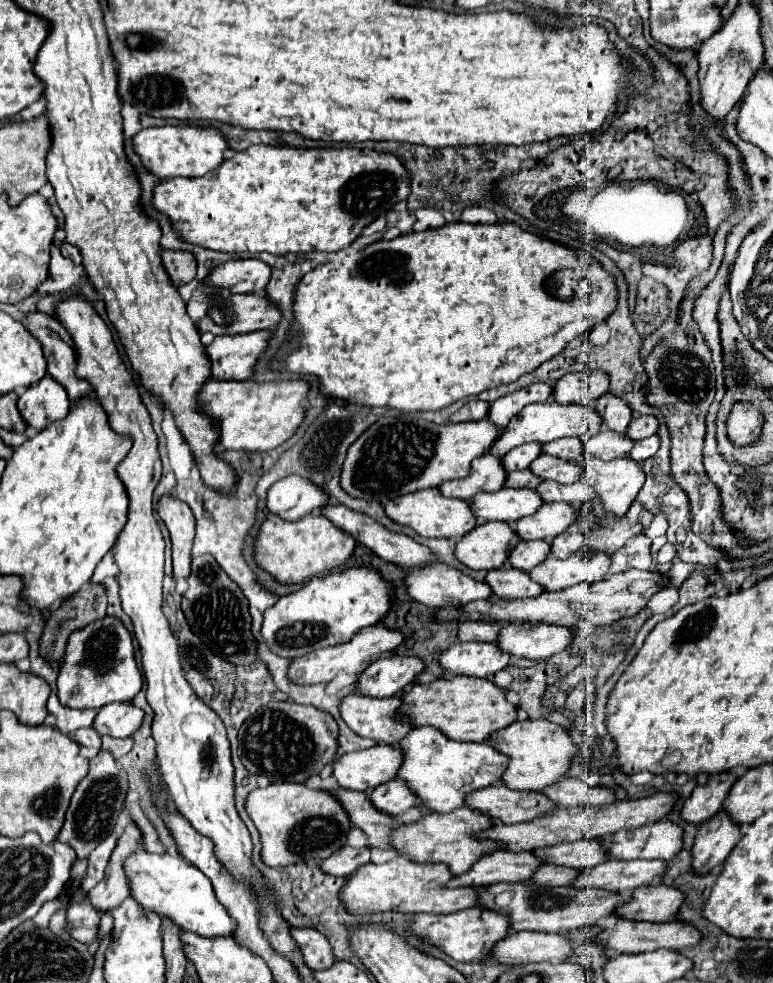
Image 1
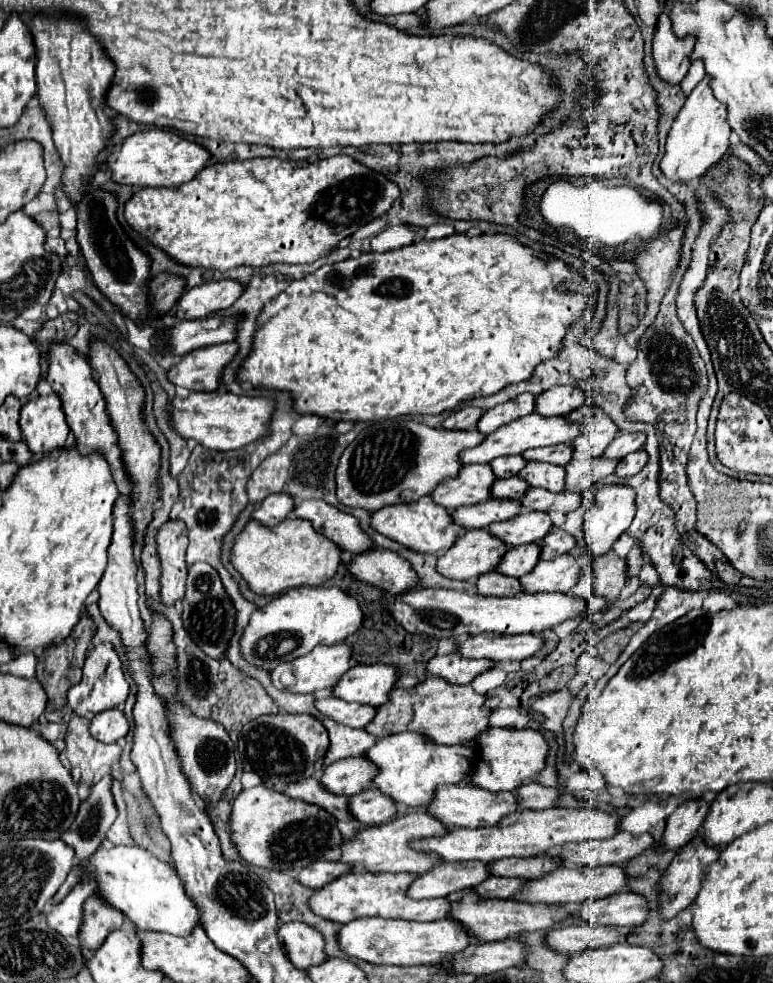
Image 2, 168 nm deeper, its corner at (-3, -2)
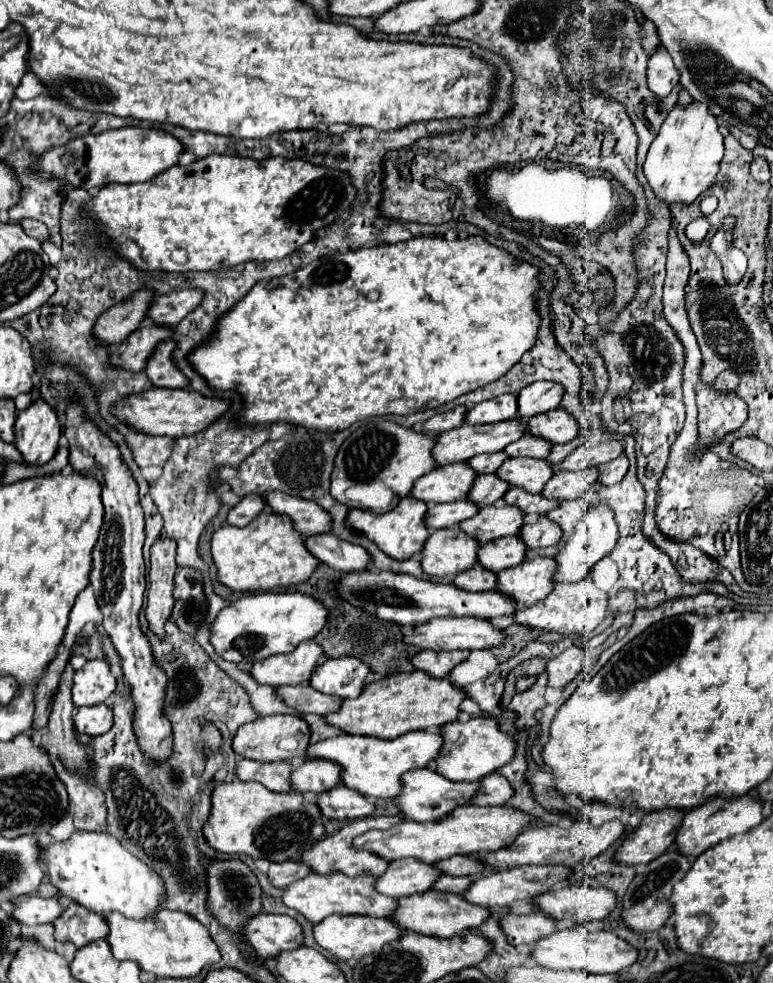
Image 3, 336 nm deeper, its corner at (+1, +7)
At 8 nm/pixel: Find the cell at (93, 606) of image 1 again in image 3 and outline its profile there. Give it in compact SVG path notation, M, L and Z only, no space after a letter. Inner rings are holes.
M60 645L60 653L52 661L52 665L48 665L48 669L44 671L44 677L40 679L40 685L36 689L36 713L34 713L34 723L32 723L34 731L42 729L48 723L48 715L52 711L52 699L56 695L58 681L68 659L70 659L70 651L66 651L66 647Z

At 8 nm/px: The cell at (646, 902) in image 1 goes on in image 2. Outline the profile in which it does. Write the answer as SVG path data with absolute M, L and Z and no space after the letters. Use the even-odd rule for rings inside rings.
M624 890L596 902L584 902L578 910L578 916L588 924L636 928L646 922L648 912L650 908L644 896Z

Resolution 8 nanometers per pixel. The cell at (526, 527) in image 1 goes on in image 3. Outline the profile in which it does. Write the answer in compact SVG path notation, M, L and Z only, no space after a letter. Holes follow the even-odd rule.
M490 505L480 507L472 519L458 523L458 529L462 529L466 535L474 537L482 545L500 537L518 535L522 517L524 513L520 513L520 509L516 509L514 505L504 505L500 509Z

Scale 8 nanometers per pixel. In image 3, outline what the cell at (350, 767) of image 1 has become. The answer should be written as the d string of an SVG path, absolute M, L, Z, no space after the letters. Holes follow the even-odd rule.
M304 761L290 775L290 787L298 793L324 793L336 785L336 765L330 761Z

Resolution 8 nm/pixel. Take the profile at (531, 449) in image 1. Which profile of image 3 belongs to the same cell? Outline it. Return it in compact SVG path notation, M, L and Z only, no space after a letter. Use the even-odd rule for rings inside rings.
M498 451L498 453L486 453L486 455L470 457L466 461L466 465L472 467L474 473L482 475L482 473L494 473L506 459L508 459L508 455L504 451Z

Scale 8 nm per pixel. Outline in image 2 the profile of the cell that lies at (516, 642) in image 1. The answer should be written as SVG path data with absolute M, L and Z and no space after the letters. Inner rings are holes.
M476 634L458 642L458 652L466 658L500 660L524 660L544 648L544 638L538 634Z

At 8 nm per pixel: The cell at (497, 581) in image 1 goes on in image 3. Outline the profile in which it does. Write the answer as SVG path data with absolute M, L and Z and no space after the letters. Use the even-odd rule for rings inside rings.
M476 563L470 569L458 573L452 583L464 591L492 591L496 589L496 573L486 571Z

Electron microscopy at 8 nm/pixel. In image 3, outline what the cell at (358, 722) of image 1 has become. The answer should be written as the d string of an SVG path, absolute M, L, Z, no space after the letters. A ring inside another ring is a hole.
M300 683L296 687L282 685L282 687L276 687L274 691L296 713L328 715L328 713L334 713L336 709L340 709L340 703L342 703L342 699L328 697L326 693L312 689L308 683Z

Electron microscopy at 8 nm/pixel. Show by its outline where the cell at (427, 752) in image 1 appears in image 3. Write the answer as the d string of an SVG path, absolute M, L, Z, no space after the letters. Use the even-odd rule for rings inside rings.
M410 731L396 739L384 741L376 737L362 737L362 735L336 735L322 739L314 745L308 745L306 759L328 759L342 767L340 781L344 787L354 789L362 793L364 797L374 799L386 799L396 797L396 791L400 791L400 775L408 769L420 769L428 767L436 759L436 751L442 745L440 733L432 731Z

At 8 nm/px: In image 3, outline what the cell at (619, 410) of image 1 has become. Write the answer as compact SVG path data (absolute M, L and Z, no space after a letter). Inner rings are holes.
M554 409L530 419L522 419L524 429L528 435L542 437L550 443L566 443L578 435L578 425L574 417L568 417L564 409Z

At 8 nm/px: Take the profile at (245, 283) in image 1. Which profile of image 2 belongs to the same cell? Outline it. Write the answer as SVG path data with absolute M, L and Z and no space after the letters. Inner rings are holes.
M236 280L204 282L200 286L186 290L186 294L178 302L176 318L178 320L204 318L212 310L224 310L232 306L242 292L244 292L244 286L240 286L240 282Z

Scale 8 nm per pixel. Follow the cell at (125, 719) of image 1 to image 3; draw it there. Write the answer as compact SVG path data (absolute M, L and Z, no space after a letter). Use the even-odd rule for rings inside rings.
M104 703L98 707L80 707L74 715L74 727L80 735L102 735L112 727L112 709Z

